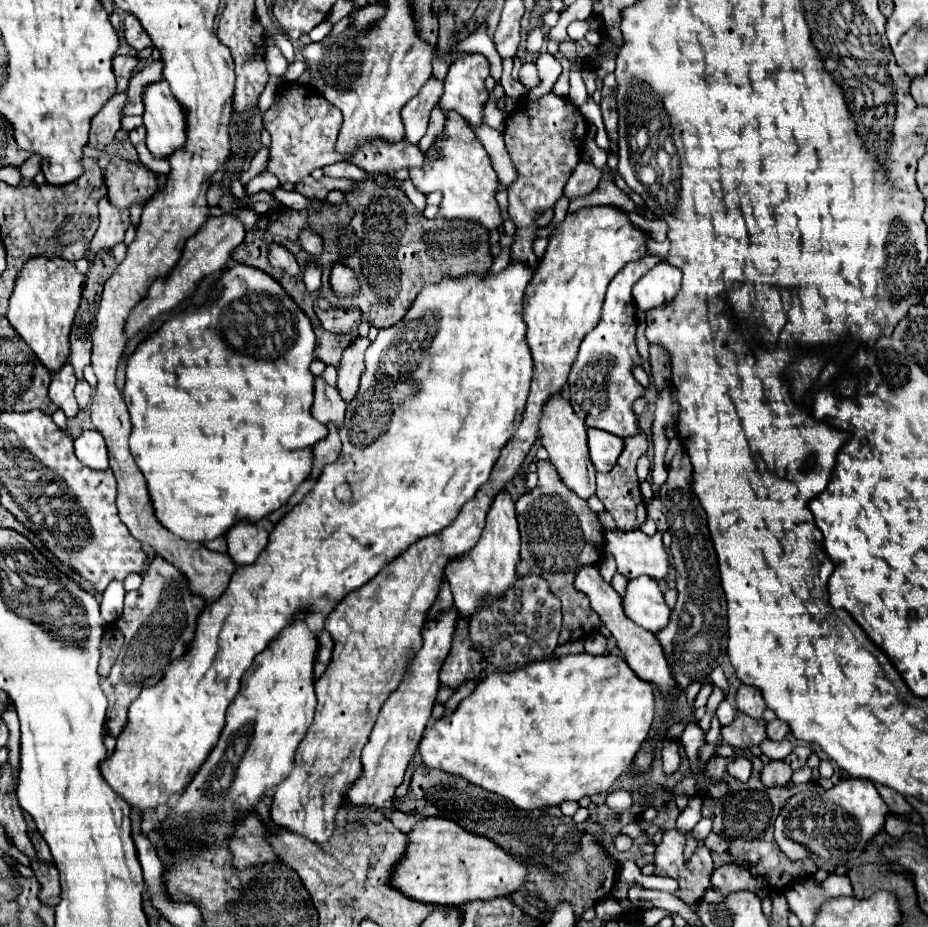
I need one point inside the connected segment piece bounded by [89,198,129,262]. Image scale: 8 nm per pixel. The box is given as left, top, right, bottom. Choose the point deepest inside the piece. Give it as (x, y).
(114, 222)

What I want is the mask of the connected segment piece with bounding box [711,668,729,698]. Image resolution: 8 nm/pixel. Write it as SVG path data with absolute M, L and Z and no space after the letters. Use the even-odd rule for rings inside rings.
M715 668L715 670L713 670L711 682L713 682L715 686L719 686L719 688L723 690L723 696L727 698L727 694L729 694L729 682L727 682L727 678L725 678L725 674L723 674L721 668Z

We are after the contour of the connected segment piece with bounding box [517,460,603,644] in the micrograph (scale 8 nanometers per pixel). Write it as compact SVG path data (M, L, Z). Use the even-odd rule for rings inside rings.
M537 460L537 476L537 488L517 500L517 520L521 532L521 560L517 564L517 574L543 576L553 594L563 602L563 628L559 644L565 644L575 640L575 636L585 638L601 628L601 620L589 608L589 598L573 588L573 578L581 566L599 564L603 560L603 526L587 502L563 484L559 472L549 460Z

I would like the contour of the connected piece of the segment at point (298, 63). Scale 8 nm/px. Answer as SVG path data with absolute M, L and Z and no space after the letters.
M295 60L293 64L289 64L289 68L287 68L287 72L283 74L283 78L285 78L287 82L295 82L303 72L305 72L305 62L303 62L303 60Z

